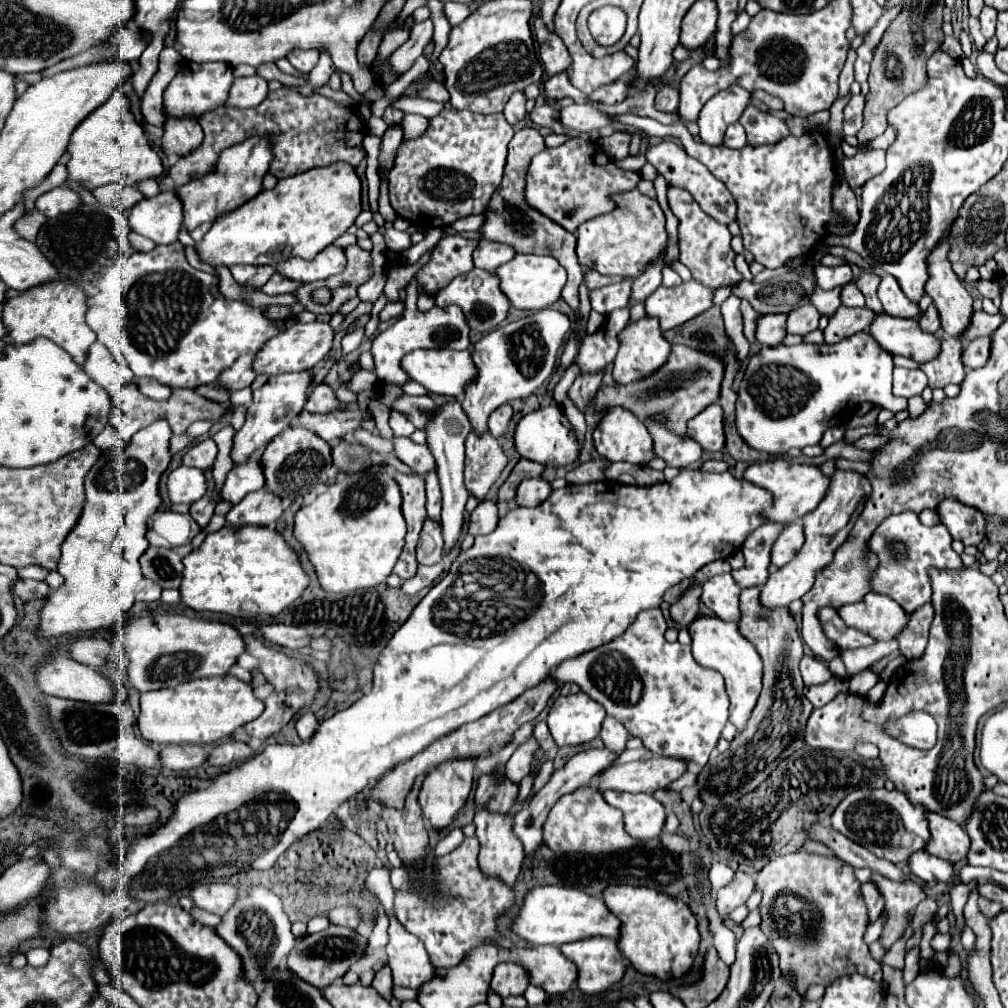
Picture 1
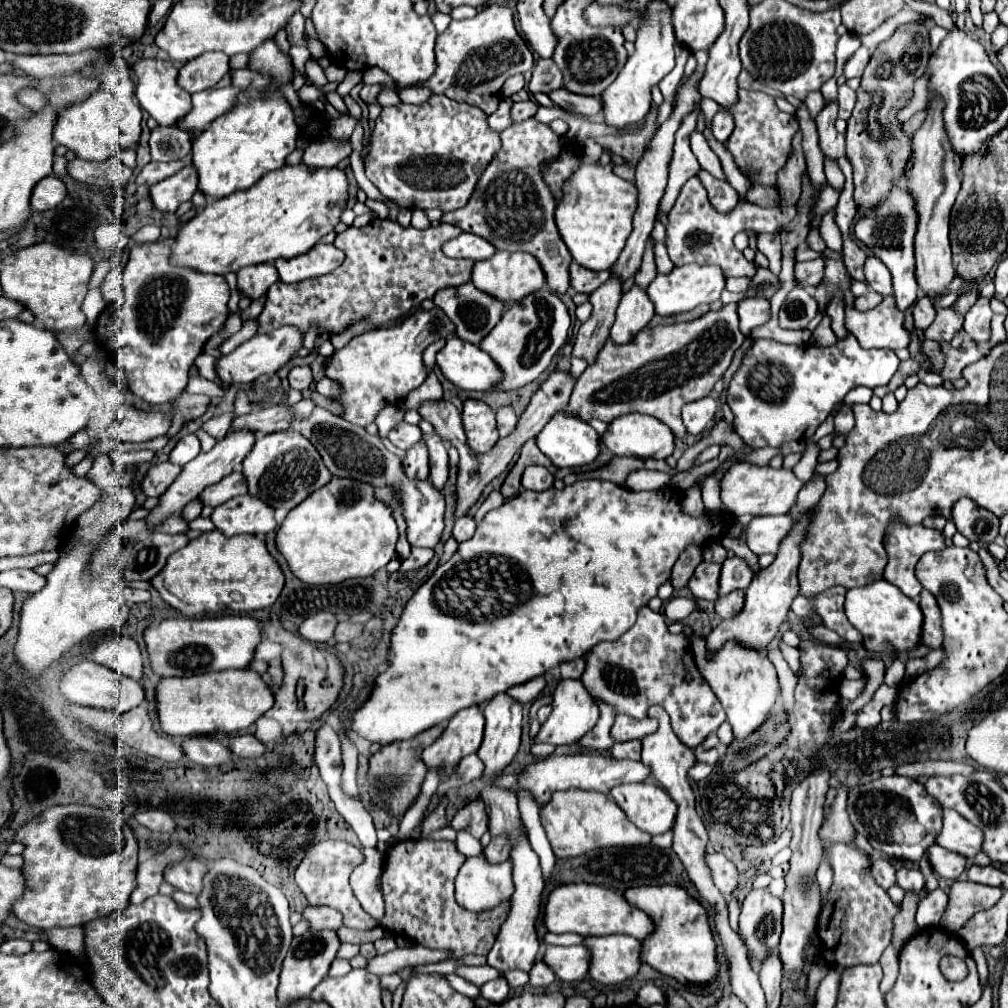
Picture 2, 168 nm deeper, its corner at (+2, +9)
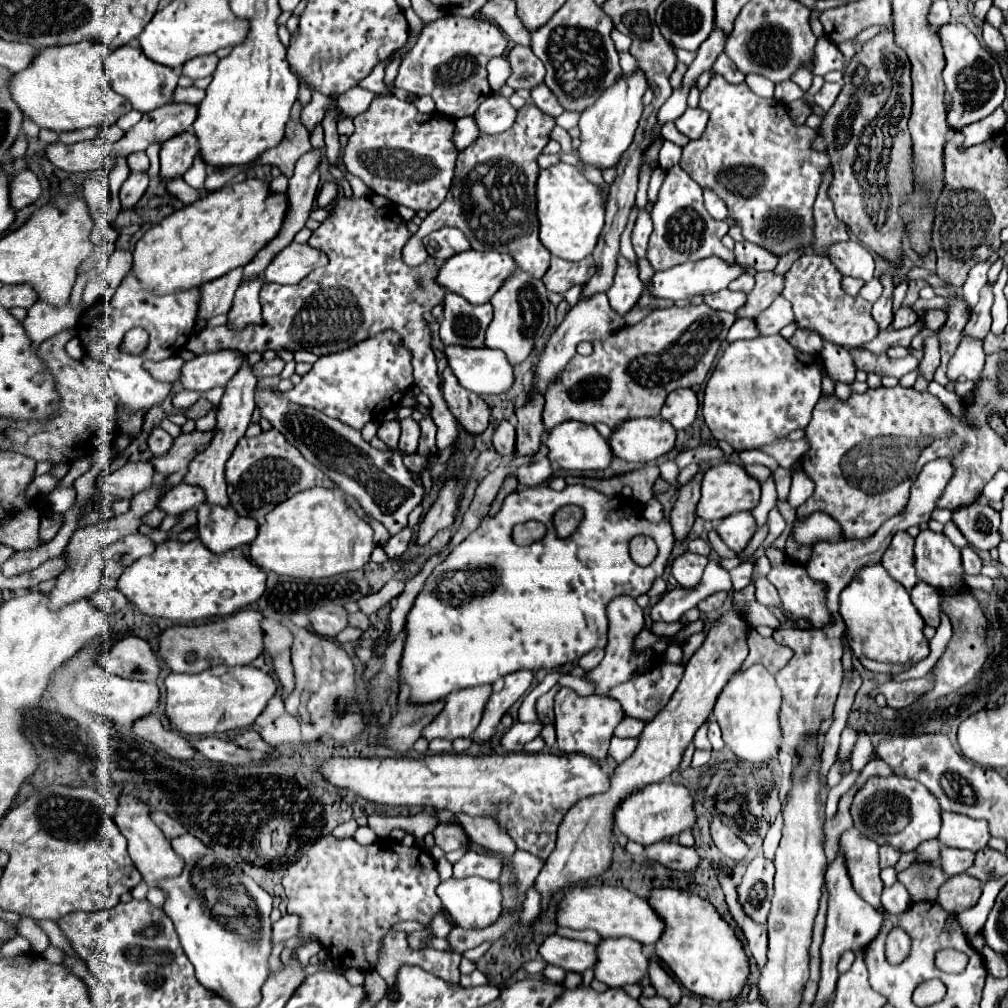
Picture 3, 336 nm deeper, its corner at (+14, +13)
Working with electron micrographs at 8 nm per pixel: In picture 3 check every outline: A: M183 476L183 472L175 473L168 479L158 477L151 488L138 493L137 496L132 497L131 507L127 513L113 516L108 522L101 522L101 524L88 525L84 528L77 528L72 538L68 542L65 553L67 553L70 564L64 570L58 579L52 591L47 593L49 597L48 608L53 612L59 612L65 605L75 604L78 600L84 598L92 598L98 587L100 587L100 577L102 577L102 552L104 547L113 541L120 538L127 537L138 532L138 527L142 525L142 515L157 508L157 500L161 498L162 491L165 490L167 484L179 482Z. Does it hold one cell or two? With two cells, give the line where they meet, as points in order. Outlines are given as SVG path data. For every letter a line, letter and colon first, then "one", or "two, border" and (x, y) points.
A: one

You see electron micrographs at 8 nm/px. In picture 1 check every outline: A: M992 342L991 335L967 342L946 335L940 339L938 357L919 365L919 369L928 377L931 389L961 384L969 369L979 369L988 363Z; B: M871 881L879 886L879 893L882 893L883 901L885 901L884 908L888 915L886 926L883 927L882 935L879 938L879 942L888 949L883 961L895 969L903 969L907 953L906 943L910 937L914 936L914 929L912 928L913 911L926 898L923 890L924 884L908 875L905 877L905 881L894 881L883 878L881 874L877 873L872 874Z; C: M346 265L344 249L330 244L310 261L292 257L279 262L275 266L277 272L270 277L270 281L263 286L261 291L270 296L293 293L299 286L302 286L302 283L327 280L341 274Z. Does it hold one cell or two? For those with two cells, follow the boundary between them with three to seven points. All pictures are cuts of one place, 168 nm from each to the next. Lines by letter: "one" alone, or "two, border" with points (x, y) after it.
A: two, border (965, 342), (962, 347), (961, 361), (968, 369)
B: two, border (912, 911), (908, 914), (904, 932), (889, 949)
C: two, border (277, 272), (284, 277), (301, 283)

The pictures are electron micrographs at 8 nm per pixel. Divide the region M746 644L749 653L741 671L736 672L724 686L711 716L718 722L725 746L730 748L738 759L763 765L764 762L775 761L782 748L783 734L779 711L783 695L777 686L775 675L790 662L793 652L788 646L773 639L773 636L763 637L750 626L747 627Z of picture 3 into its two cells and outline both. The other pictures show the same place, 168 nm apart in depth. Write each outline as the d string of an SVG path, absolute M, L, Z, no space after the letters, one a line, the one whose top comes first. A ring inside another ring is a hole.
M750 626L747 627L746 644L748 644L749 653L741 670L746 670L754 664L761 664L771 675L775 676L793 656L792 649L788 646L778 643L773 636L763 637Z
M754 664L746 670L736 672L724 686L711 716L718 722L725 746L730 748L738 759L761 765L775 761L783 740L779 722L782 701L783 695L775 676L761 664Z

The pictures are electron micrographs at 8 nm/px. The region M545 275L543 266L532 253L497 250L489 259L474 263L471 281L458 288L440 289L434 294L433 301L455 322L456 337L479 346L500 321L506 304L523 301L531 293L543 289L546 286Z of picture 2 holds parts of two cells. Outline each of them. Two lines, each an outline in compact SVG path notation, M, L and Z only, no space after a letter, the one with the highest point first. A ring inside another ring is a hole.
M497 250L489 259L476 261L472 269L472 283L480 290L492 294L503 303L510 304L523 301L546 286L546 273L540 261L526 251L510 252Z
M472 280L462 283L458 288L440 289L434 294L433 301L436 306L443 309L444 313L447 313L448 317L451 317L452 321L455 322L455 336L477 346L492 331L493 327L498 324L507 307L506 303L503 303L497 297L493 297L492 294L475 287Z

